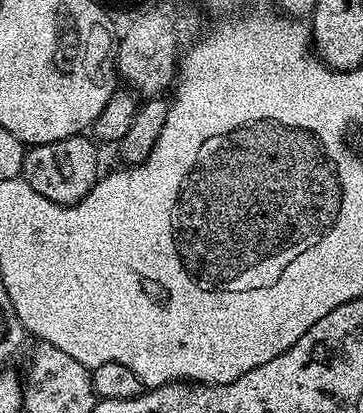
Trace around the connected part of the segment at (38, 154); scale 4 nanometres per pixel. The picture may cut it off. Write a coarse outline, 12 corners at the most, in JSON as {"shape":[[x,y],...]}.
{"shape":[[89,135],[33,145],[22,176],[44,198],[77,204],[100,179]]}

